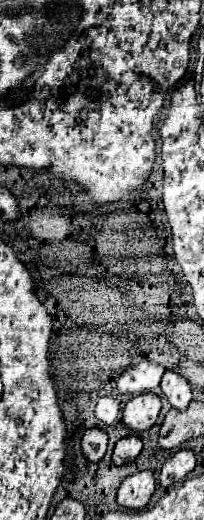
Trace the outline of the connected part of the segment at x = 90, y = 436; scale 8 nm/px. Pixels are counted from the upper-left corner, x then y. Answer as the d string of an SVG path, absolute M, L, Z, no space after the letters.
M87 428L81 440L81 448L89 462L99 462L107 450L107 434L101 428Z

